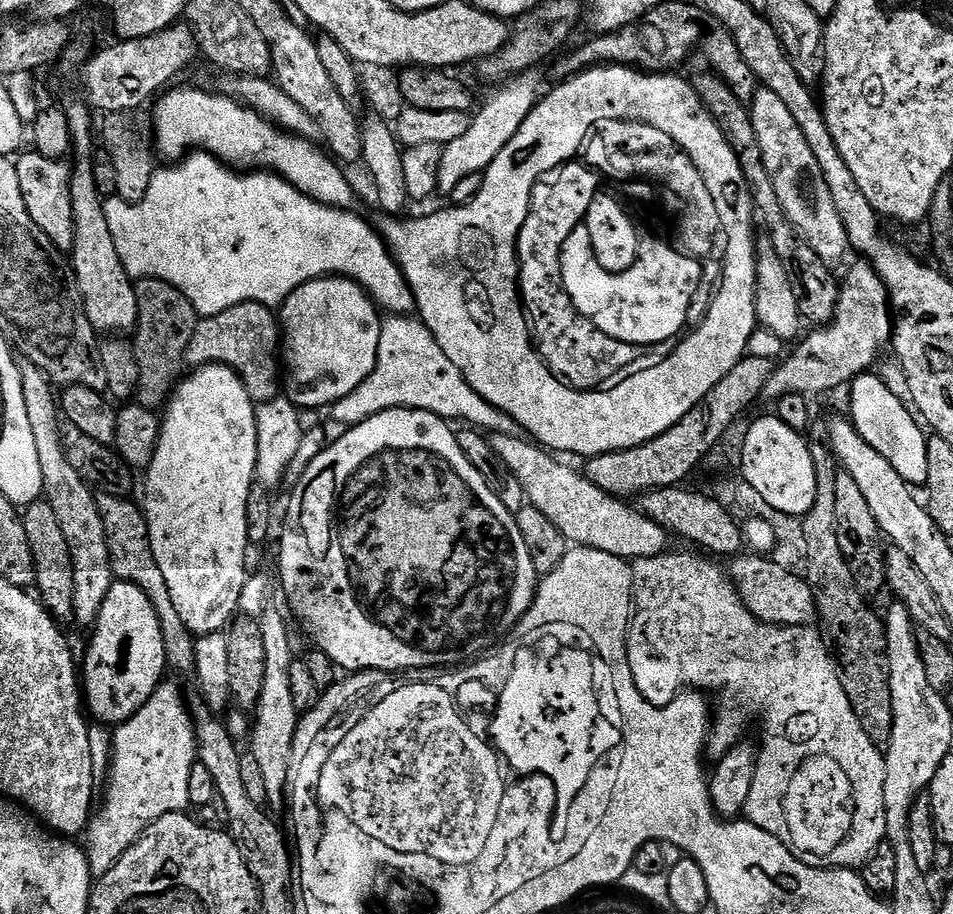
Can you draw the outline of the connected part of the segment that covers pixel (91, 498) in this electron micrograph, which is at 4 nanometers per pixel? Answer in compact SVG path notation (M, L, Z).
M31 362L20 364L22 378L22 398L26 402L26 414L30 417L30 430L34 430L34 446L38 446L38 466L42 466L42 482L44 483L43 499L47 500L50 510L58 517L62 526L62 534L66 538L66 546L70 546L70 558L74 566L74 620L75 623L95 625L98 614L102 610L102 602L106 602L106 594L114 582L110 550L106 546L106 530L102 526L102 514L96 505L97 493L70 466L64 453L62 439L62 420L58 415L58 392L52 389L53 381L38 366Z

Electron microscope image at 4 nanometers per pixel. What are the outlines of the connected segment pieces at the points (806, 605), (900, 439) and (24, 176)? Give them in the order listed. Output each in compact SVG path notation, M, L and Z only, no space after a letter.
M741 554L731 557L726 571L732 577L732 583L736 585L736 592L742 598L742 602L757 620L774 624L781 628L802 628L813 623L817 619L816 599L807 579L796 572L791 572L784 564L776 560L768 560L764 554Z
M876 375L857 376L850 385L852 425L862 438L866 438L866 442L870 442L870 446L874 446L874 450L878 450L878 454L882 454L882 458L886 458L886 462L890 462L890 466L894 466L894 470L898 470L898 478L902 478L910 486L923 486L926 482L928 436L913 409L905 401L904 405L896 397L895 390Z
M35 150L25 151L15 161L18 186L22 186L22 198L26 198L26 210L34 218L34 226L65 254L71 253L74 246L74 202L70 194L73 165L68 163L67 159L44 158Z

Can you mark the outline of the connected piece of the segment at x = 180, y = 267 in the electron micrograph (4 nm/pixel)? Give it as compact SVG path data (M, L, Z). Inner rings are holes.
M196 150L171 166L157 167L154 178L150 182L150 190L146 190L146 198L142 198L136 204L119 198L108 198L104 200L104 209L106 210L106 223L110 225L110 234L114 237L114 247L118 249L118 258L122 258L122 266L126 270L126 274L132 277L133 281L161 280L162 282L170 282L178 290L182 290L182 294L186 294L186 298L194 306L197 317L200 318L217 316L222 314L222 310L230 310L230 306L238 306L239 304L279 306L284 303L284 299L291 292L298 290L298 286L302 286L308 280L317 280L320 276L335 275L348 276L354 282L361 284L385 313L408 314L416 306L416 299L406 282L404 272L397 266L396 259L388 251L384 237L373 225L371 228L362 217L355 216L355 211L331 208L329 204L316 203L315 200L311 200L309 196L299 192L293 184L286 182L274 172L233 170L224 161L211 156L209 152Z

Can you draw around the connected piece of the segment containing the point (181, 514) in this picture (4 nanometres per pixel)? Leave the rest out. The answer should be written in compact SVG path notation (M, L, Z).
M203 364L200 368L189 371L177 384L171 400L163 409L158 446L154 450L154 458L150 462L150 466L146 469L148 481L144 484L145 496L144 500L142 499L142 511L148 520L154 562L158 562L158 567L162 569L162 578L166 578L166 590L170 590L170 598L178 610L178 615L182 617L182 622L186 622L188 629L197 637L209 636L212 632L227 629L230 621L237 615L240 606L242 586L250 575L249 569L244 569L244 563L247 562L248 551L250 551L248 535L246 534L246 498L256 480L257 454L256 404L250 398L239 374L225 364Z

